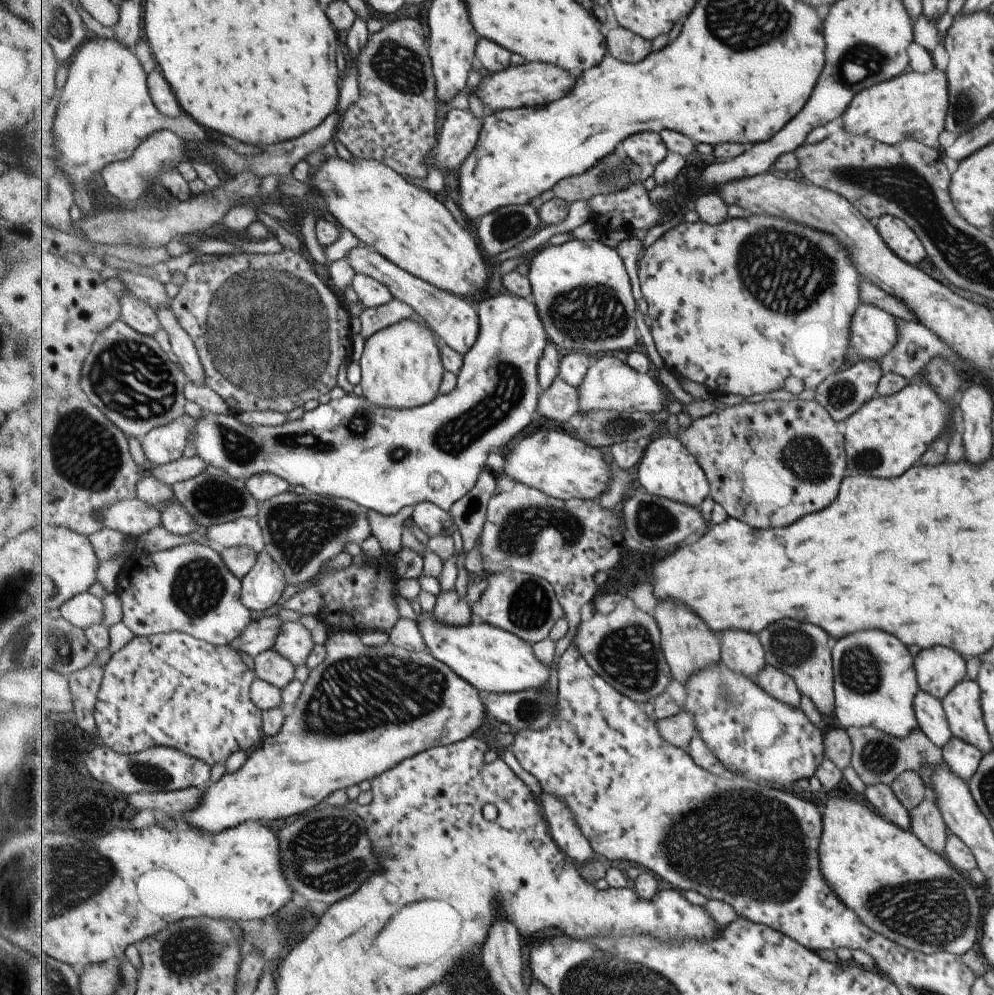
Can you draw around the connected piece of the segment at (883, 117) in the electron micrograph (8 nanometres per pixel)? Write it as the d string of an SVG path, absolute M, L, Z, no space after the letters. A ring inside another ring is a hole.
M934 67L925 74L919 74L907 69L896 77L856 92L845 112L840 114L841 128L849 134L866 136L886 145L907 139L940 150L937 136L944 130L947 99L947 83L943 71Z

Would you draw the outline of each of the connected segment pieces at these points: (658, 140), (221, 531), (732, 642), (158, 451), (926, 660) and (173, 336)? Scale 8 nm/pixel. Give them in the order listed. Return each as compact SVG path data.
M637 133L622 142L627 156L643 167L643 180L653 177L657 166L661 164L670 153L664 143L661 133Z
M243 517L206 529L208 540L219 542L224 548L249 547L257 552L265 550L264 534L258 519Z
M729 630L723 631L720 637L722 661L727 668L757 679L759 671L767 665L766 650L759 636L745 630Z
M181 420L154 428L142 439L152 466L166 465L181 459L193 432Z
M945 646L921 649L913 659L913 668L918 688L939 700L966 678L961 655Z
M165 305L158 310L162 328L168 335L171 350L187 374L189 381L197 386L206 385L206 370L201 362L196 344L191 335L183 328L172 305Z

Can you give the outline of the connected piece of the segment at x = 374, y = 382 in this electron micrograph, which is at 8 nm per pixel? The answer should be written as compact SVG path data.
M419 316L402 320L365 340L359 364L363 396L386 409L412 409L433 402L441 395L446 368L435 331Z

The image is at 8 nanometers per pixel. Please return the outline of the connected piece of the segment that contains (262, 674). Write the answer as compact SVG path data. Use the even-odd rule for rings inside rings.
M277 649L266 650L255 658L257 678L282 689L295 680L295 666L291 659L283 656Z

